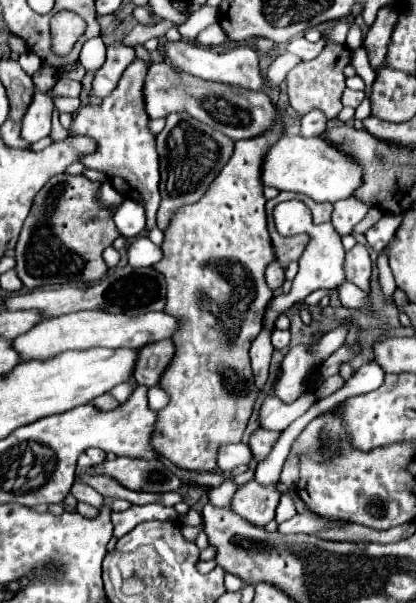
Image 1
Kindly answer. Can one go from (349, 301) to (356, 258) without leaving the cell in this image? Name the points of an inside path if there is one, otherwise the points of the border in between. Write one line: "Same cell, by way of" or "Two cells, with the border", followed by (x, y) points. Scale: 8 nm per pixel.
Two cells, with the border (346, 281), (356, 284), (361, 290), (363, 290), (363, 292), (367, 293)

